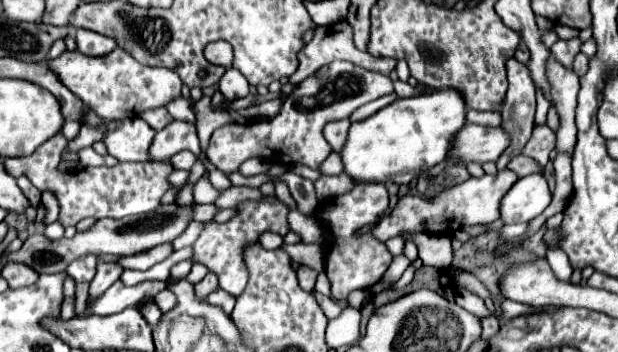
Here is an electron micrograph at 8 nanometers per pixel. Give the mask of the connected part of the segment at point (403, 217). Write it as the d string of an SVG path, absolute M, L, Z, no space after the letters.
M500 171L498 175L484 175L480 179L468 179L462 185L448 187L440 191L432 199L422 199L420 195L404 195L398 197L396 207L390 211L388 217L374 227L374 237L380 241L388 241L390 237L404 235L404 233L430 233L430 235L450 235L450 229L462 229L472 225L488 225L500 217L498 207L502 197L508 189L516 183L516 173Z

